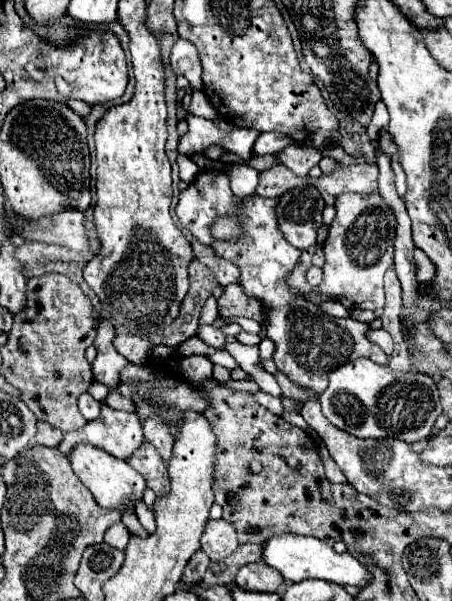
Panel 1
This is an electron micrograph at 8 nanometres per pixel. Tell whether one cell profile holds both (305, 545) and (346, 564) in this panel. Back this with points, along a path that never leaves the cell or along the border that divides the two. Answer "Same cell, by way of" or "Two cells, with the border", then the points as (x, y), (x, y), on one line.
Same cell, by way of (326, 556)

